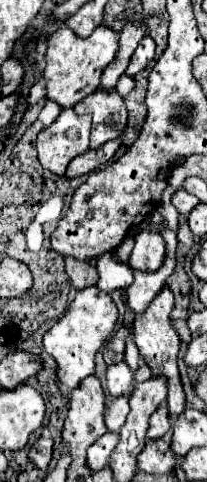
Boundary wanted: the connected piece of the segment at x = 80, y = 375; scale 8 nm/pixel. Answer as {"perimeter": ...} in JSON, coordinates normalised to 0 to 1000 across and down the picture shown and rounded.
{"perimeter":[[[420,595],[372,604],[362,624],[333,633],[314,658],[285,662],[217,695],[208,695],[208,724],[237,732],[275,753],[275,803],[295,824],[333,824],[353,807],[391,799],[391,790],[459,770],[459,732],[469,724],[536,699],[565,674],[575,649],[546,620],[478,604],[469,595]]]}

